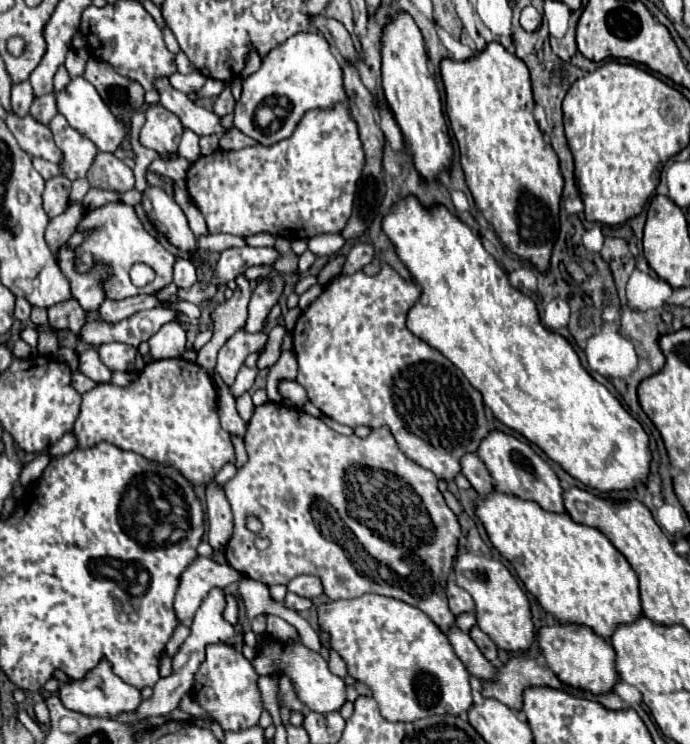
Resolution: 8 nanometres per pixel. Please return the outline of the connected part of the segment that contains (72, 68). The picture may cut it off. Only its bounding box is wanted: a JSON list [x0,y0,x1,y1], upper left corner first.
[66,48,90,78]

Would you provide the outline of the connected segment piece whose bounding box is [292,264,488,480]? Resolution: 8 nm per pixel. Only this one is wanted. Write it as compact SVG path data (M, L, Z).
M380 264L376 276L368 276L362 270L350 276L338 274L300 314L292 332L294 354L300 366L296 382L304 386L310 402L328 418L350 428L388 426L400 450L410 460L432 470L438 478L452 480L460 472L462 454L476 452L480 440L488 434L484 404L480 392L446 356L406 328L406 314L418 298L420 288L400 278L388 264Z

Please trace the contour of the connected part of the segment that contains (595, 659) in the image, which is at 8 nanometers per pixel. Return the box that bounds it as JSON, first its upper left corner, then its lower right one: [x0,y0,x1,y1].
[536,622,618,694]

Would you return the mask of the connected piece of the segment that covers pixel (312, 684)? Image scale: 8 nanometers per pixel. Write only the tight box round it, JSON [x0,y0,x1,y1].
[250,636,346,714]

